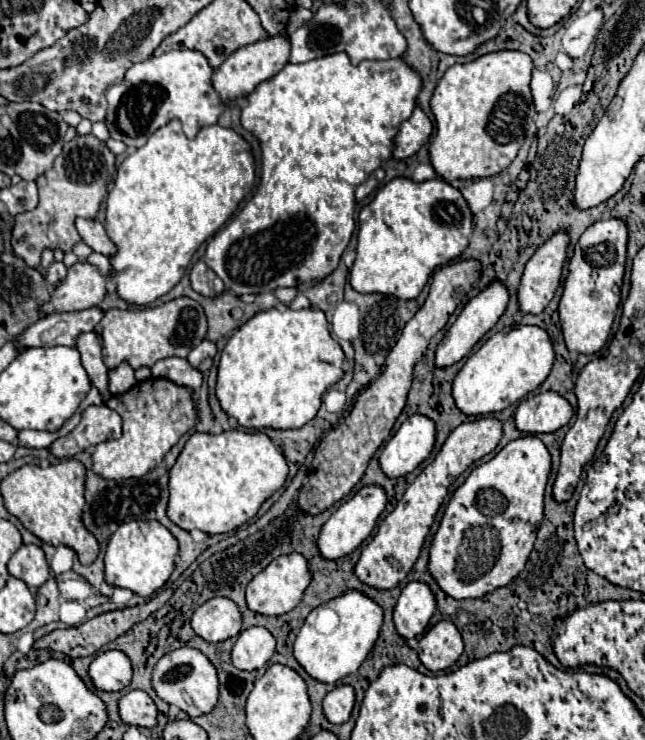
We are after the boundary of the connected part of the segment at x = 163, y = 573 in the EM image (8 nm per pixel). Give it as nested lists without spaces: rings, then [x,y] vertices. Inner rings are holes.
[[[134,520],[122,524],[110,538],[104,554],[104,580],[110,586],[132,590],[138,596],[152,596],[174,572],[174,558],[178,554],[176,538],[154,520]]]

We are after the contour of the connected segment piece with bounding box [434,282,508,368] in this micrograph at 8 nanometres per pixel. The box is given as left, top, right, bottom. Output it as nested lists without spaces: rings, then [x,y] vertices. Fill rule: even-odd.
[[[500,282],[490,284],[490,286],[488,286],[486,290],[482,290],[478,296],[474,296],[474,298],[462,308],[462,312],[460,312],[458,318],[456,318],[456,322],[448,328],[444,340],[438,344],[434,364],[436,364],[438,368],[448,368],[448,366],[456,364],[458,360],[462,360],[462,358],[478,344],[478,340],[498,322],[498,318],[500,318],[500,316],[504,314],[504,310],[506,310],[506,304],[508,304],[508,290],[506,290]]]

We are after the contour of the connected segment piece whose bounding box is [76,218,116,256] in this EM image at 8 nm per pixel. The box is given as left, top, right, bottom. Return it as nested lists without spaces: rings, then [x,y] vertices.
[[[76,218],[76,230],[78,230],[82,242],[86,242],[94,252],[100,252],[104,256],[112,256],[116,252],[116,246],[106,236],[106,230],[98,220]]]

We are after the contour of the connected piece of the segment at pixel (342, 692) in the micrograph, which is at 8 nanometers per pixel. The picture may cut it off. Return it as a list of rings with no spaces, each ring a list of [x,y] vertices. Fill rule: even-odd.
[[[336,686],[324,698],[324,716],[330,724],[348,722],[354,708],[354,690],[352,686]]]

